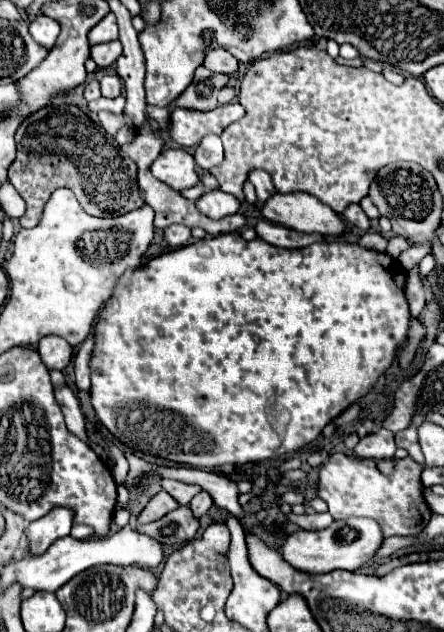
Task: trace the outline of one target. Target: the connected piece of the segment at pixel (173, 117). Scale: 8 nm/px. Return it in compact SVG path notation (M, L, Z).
M240 103L220 105L212 111L174 107L168 121L168 133L180 147L194 147L210 133L220 135L228 125L242 119L242 115L244 107Z

